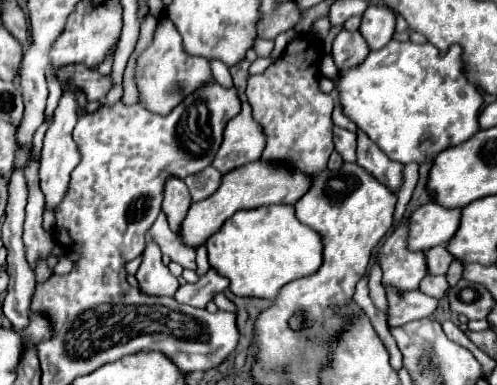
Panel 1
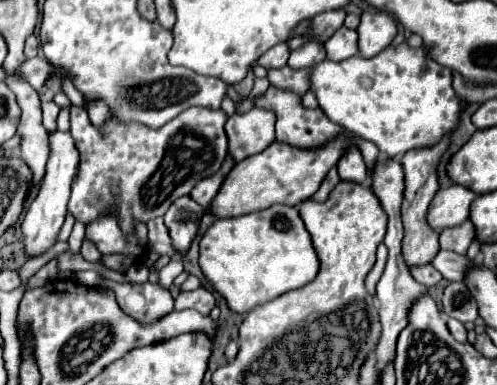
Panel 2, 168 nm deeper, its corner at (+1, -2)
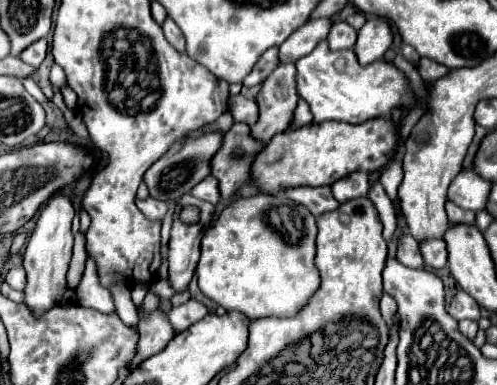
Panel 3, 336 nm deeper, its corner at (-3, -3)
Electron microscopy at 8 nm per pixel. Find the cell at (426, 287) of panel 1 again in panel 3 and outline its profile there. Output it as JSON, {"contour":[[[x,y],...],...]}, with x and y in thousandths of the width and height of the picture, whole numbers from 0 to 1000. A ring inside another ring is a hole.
{"contour":[[[815,605],[811,621],[803,621],[799,678],[807,678],[811,688],[823,688],[827,699],[855,699],[855,678],[843,657],[843,631],[823,605]]]}

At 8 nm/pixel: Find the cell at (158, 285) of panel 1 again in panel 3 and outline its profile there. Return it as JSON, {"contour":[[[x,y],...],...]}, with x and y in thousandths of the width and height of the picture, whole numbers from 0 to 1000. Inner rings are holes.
{"contour":[[[276,797],[280,813],[280,891],[276,891],[276,927],[268,932],[264,953],[280,948],[288,932],[304,927],[308,917],[320,917],[352,870],[348,844],[340,839],[340,823],[328,803],[312,803],[304,813],[292,813],[284,797]]]}

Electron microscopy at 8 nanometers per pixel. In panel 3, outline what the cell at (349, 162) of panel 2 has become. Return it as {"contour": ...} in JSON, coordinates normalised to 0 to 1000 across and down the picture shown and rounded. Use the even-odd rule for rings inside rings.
{"contour":[[[714,444],[714,449],[682,465],[666,491],[682,527],[694,527],[714,512],[734,512],[738,491],[742,491],[742,455],[734,444]]]}

